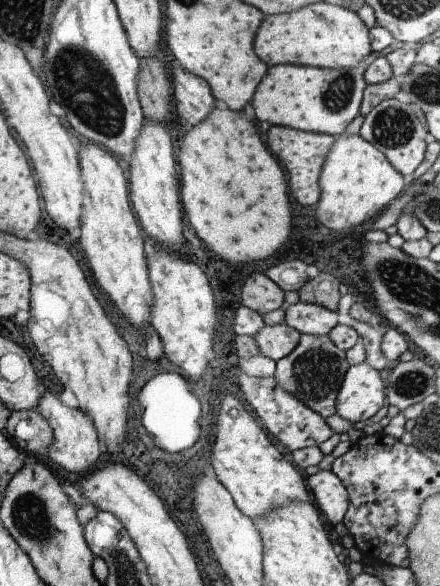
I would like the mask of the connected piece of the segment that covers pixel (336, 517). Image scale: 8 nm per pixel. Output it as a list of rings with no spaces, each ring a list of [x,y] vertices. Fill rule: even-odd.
[[[320,470],[314,475],[306,476],[312,501],[321,510],[331,524],[342,522],[348,509],[348,494],[339,477],[328,470]]]

